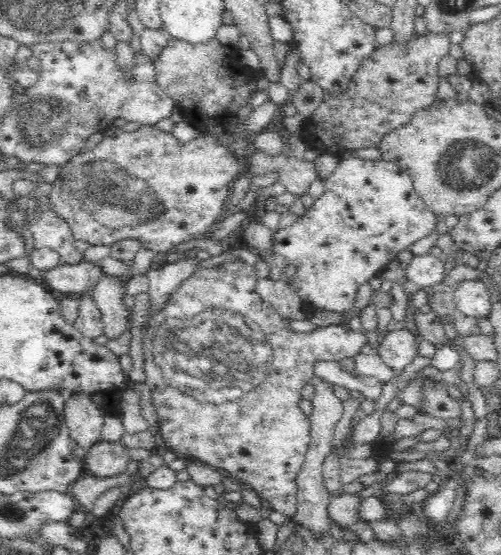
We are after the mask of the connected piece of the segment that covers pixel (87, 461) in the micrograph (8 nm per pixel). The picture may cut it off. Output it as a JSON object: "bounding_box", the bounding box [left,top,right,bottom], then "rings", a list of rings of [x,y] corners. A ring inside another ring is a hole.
{"bounding_box":[82,439,130,477],"rings":[[[98,439],[86,449],[82,465],[85,474],[103,477],[122,472],[128,460],[130,457],[122,443]]]}

